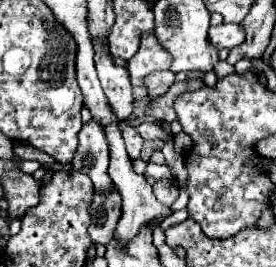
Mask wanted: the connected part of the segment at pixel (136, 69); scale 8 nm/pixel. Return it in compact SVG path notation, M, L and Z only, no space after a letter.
M153 34L141 36L141 48L127 62L127 70L133 84L135 100L147 100L147 88L143 88L143 76L149 76L157 70L171 68L171 54L155 40Z

